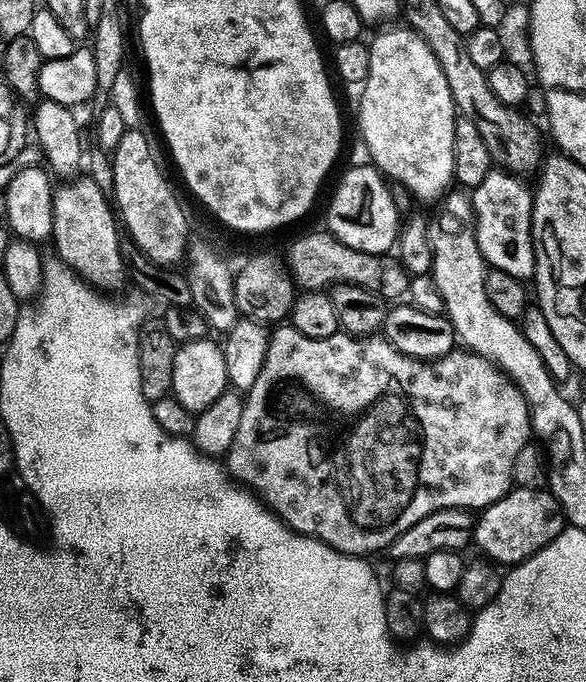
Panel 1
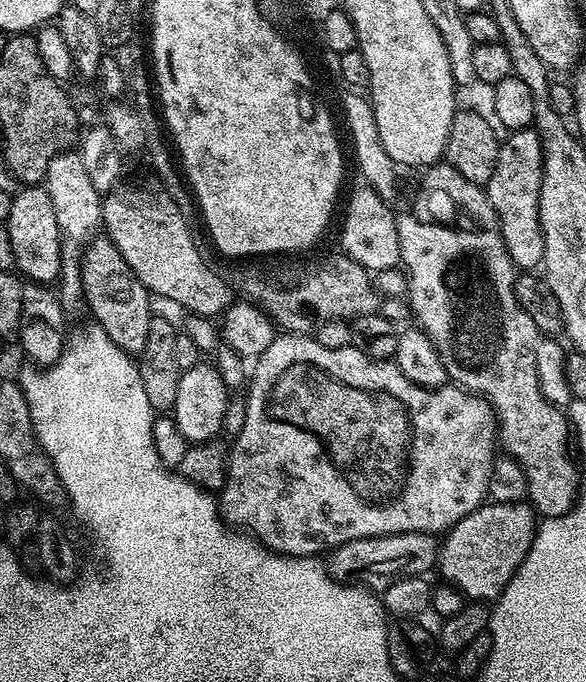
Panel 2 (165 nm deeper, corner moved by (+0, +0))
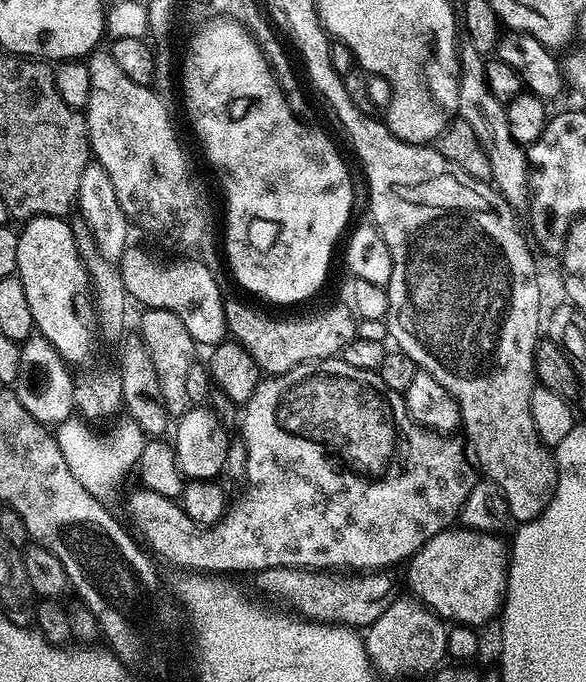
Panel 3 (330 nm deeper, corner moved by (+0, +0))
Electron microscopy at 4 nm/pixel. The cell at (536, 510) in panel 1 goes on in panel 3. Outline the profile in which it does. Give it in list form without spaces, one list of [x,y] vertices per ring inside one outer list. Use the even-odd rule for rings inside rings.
[[[453,526],[427,540],[407,561],[411,595],[453,625],[488,624],[501,615],[508,589],[510,548],[495,532]]]

